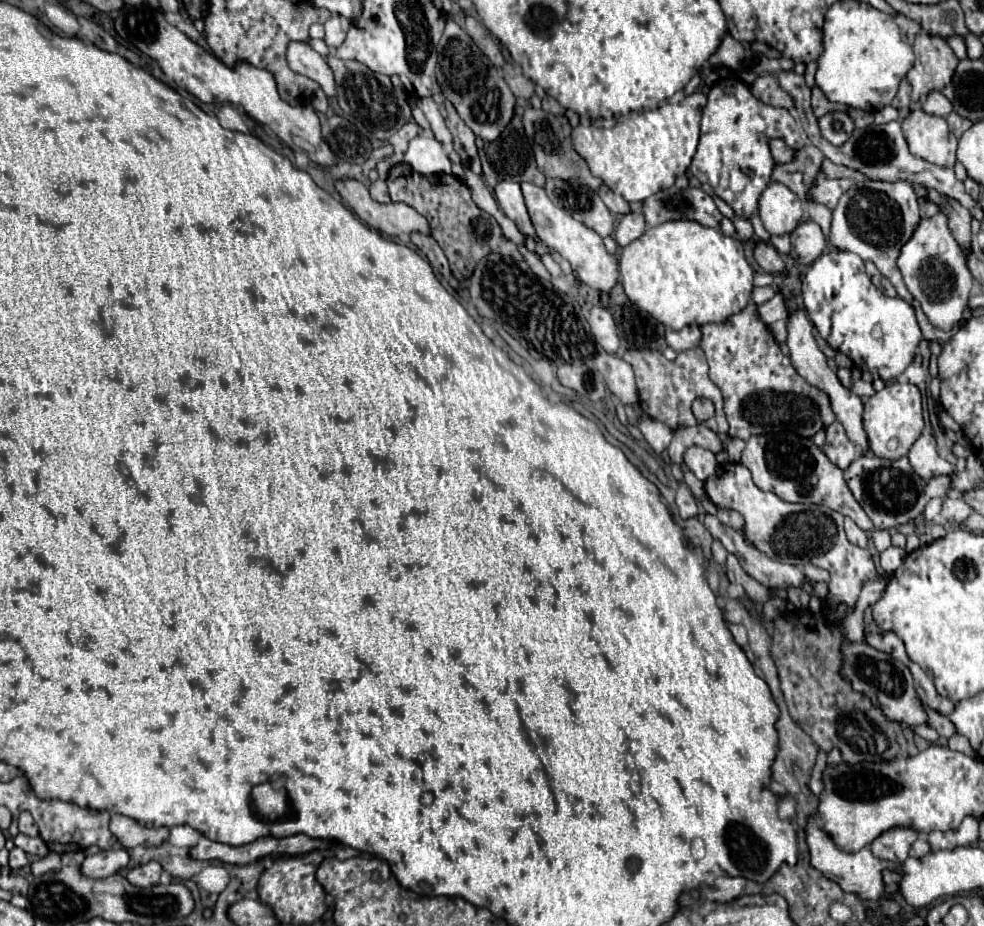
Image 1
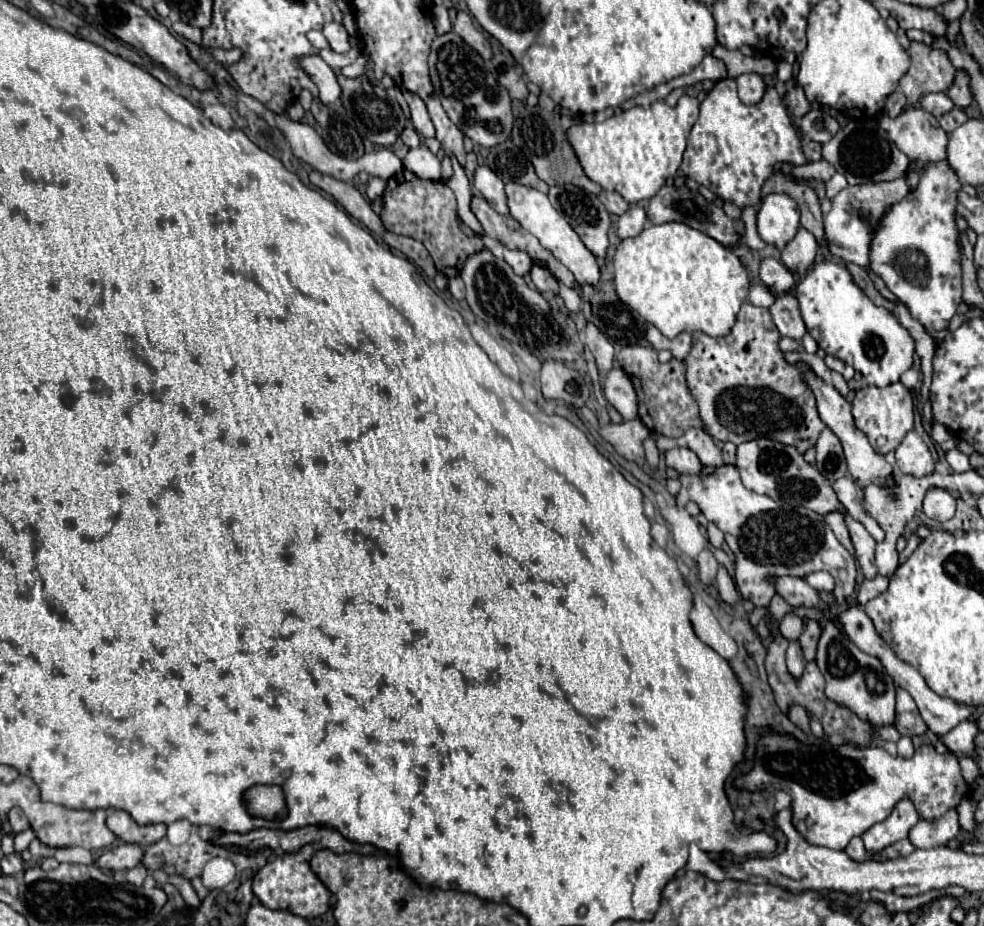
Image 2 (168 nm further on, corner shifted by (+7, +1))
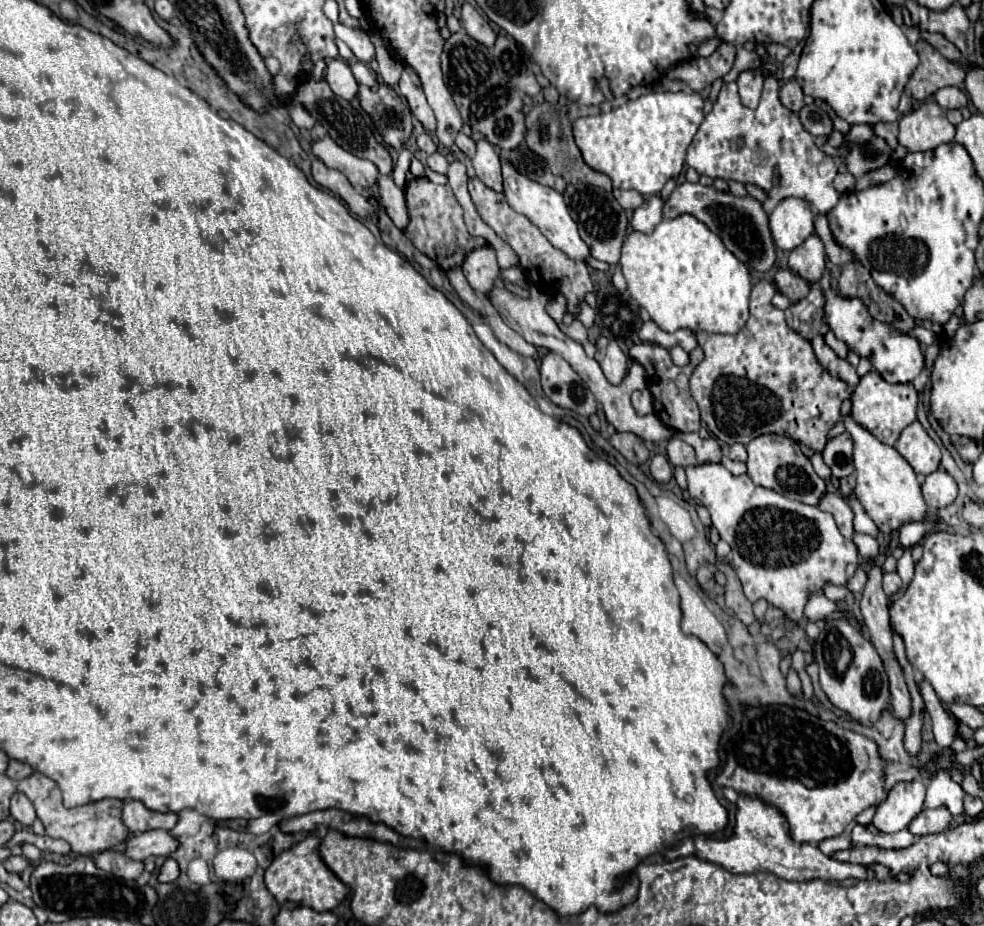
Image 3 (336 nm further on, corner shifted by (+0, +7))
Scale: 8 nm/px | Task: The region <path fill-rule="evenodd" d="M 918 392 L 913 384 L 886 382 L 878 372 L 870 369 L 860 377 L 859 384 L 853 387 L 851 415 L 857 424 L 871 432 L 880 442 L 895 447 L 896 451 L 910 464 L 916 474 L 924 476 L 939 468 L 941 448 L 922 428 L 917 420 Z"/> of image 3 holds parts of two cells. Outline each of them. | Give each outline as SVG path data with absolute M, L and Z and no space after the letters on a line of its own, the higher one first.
M870 369L860 377L859 384L853 387L851 415L857 424L871 432L880 442L895 447L902 430L917 419L918 392L913 384L886 382L878 372Z
M917 419L902 430L895 449L916 474L926 476L939 468L941 448L926 434Z

